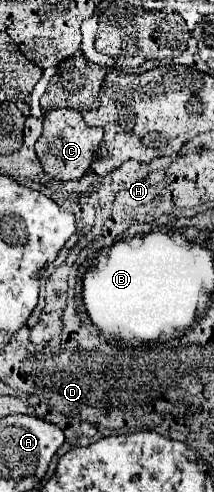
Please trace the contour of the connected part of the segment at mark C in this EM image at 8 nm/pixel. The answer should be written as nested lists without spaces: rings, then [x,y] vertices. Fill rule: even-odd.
[[[54,109],[44,113],[44,133],[36,141],[36,155],[44,167],[44,171],[58,179],[70,181],[80,179],[90,165],[98,159],[98,145],[102,141],[102,129],[88,127],[82,121],[82,113],[76,109]]]

